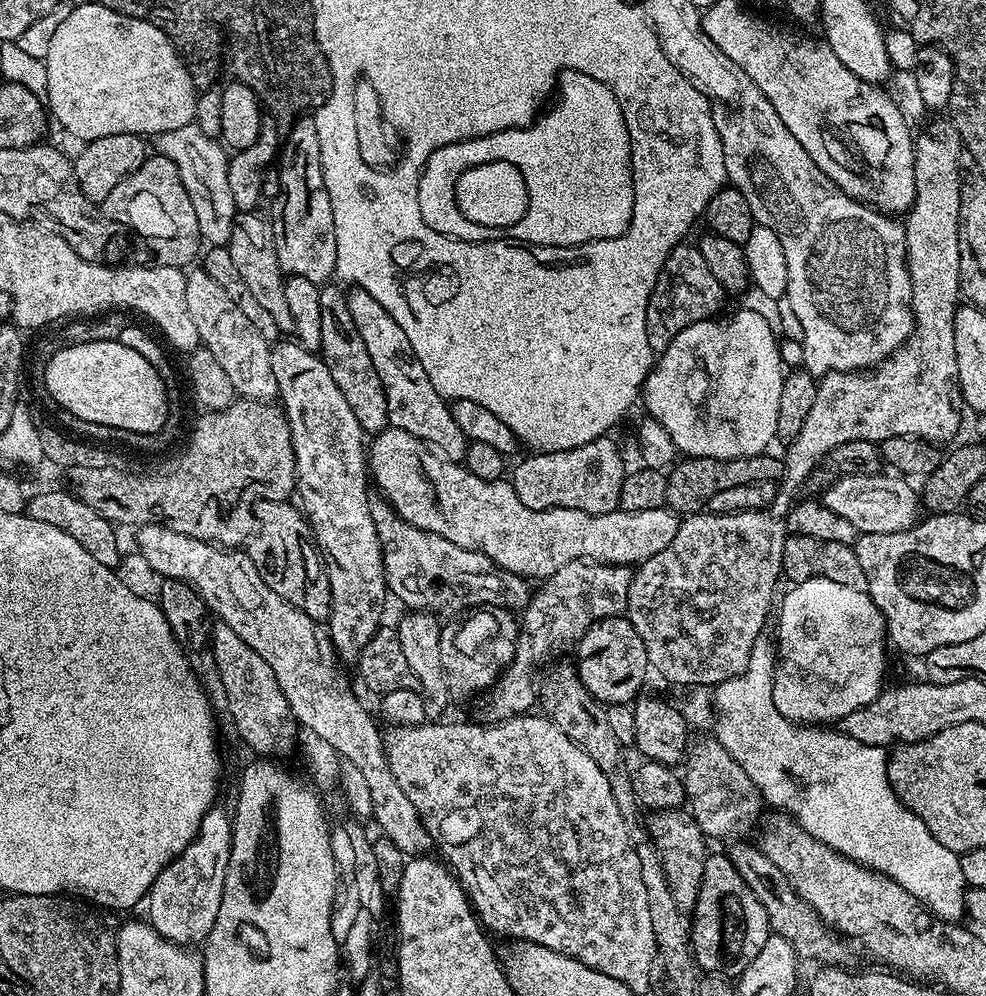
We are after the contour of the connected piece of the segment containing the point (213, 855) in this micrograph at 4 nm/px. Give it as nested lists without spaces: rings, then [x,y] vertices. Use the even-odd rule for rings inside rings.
[[[209,807],[205,812],[191,842],[160,871],[146,897],[147,923],[158,930],[162,938],[175,944],[192,946],[195,940],[196,943],[203,941],[218,914],[224,872],[228,868],[228,855],[232,849],[232,822],[229,813],[216,807]]]

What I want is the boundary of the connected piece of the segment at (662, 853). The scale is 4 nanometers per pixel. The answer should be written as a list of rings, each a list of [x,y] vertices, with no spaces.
[[[656,810],[648,820],[647,839],[658,850],[658,858],[662,862],[662,870],[666,874],[666,882],[670,886],[670,894],[674,894],[674,902],[682,913],[691,913],[698,898],[698,890],[702,882],[702,870],[706,866],[706,858],[710,855],[709,841],[696,824],[696,819],[684,810]]]

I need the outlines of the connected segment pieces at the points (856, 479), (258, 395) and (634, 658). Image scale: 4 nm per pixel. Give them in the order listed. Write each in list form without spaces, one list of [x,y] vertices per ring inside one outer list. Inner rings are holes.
[[[881,474],[878,476],[845,476],[841,475],[822,493],[822,502],[834,514],[846,518],[857,533],[894,534],[907,528],[913,528],[922,516],[922,500],[911,488],[909,481],[899,474]]]
[[[203,270],[187,273],[186,310],[190,310],[190,318],[200,335],[200,344],[218,360],[222,370],[226,370],[235,395],[245,400],[271,401],[277,390],[270,370],[269,341],[264,341],[263,334],[252,325],[255,323],[248,313],[241,310],[228,292]]]
[[[623,615],[608,616],[591,624],[575,645],[575,652],[576,675],[588,693],[604,706],[627,705],[641,691],[640,683],[650,672],[646,646],[638,638],[638,630]]]

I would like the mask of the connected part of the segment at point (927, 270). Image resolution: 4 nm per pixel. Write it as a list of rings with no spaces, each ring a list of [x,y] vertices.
[[[947,118],[934,121],[925,132],[917,131],[915,133],[912,153],[914,154],[914,190],[916,193],[914,194],[912,207],[908,209],[906,219],[903,221],[904,262],[910,274],[910,294],[912,295],[912,335],[908,337],[908,340],[901,348],[897,348],[891,356],[887,356],[887,358],[871,370],[828,372],[825,376],[819,377],[816,385],[814,406],[810,406],[810,414],[806,414],[806,422],[802,422],[802,428],[798,430],[798,436],[787,445],[788,453],[783,453],[782,456],[784,461],[783,487],[785,484],[788,488],[803,489],[810,470],[814,470],[827,457],[828,452],[834,450],[834,446],[842,446],[842,442],[846,442],[847,440],[871,440],[879,442],[886,438],[894,438],[895,436],[917,436],[919,440],[928,440],[931,444],[943,445],[945,443],[944,440],[950,439],[959,430],[961,405],[958,401],[960,400],[960,384],[958,382],[958,358],[954,354],[954,314],[958,307],[957,301],[962,296],[960,290],[960,267],[958,266],[958,206],[960,205],[960,178],[962,175],[959,152],[962,152],[960,132],[954,128],[951,121]]]

